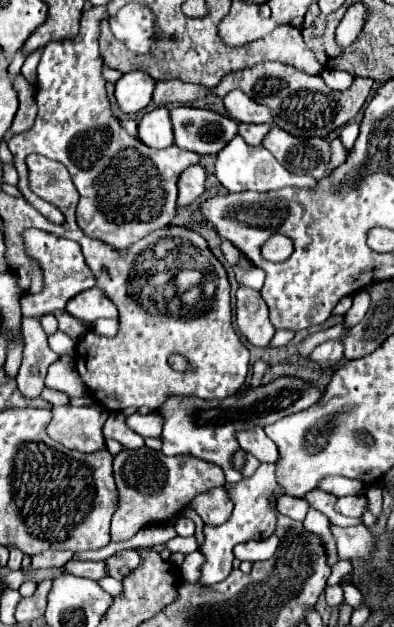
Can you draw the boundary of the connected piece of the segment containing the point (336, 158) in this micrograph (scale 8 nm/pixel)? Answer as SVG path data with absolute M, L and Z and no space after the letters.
M335 137L335 139L331 141L331 145L333 145L333 163L329 163L329 171L331 171L333 167L341 165L341 163L347 159L347 151L345 151L345 147L343 147L343 143L341 143L339 137Z

